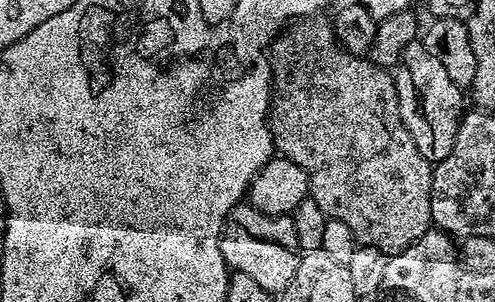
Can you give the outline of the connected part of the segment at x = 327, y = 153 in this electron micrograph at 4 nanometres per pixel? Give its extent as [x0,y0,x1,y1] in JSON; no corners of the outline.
[269,16,433,256]

